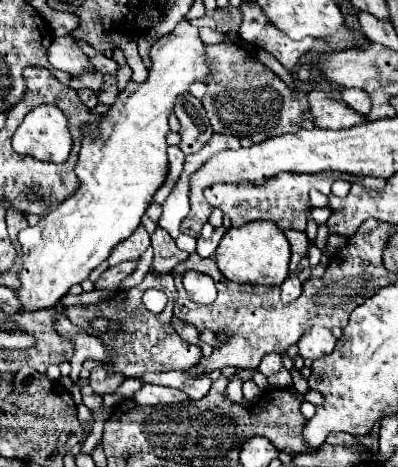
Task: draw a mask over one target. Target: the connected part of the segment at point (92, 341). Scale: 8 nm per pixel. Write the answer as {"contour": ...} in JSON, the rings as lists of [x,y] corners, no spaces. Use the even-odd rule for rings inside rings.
{"contour":[[[61,316],[57,320],[57,330],[75,342],[75,354],[70,360],[71,373],[69,375],[73,382],[80,379],[80,366],[85,360],[95,360],[101,364],[109,362],[109,354],[113,354],[113,352],[109,352],[109,346],[105,346],[99,336],[87,334],[83,328],[71,324],[67,318],[61,318]]]}

